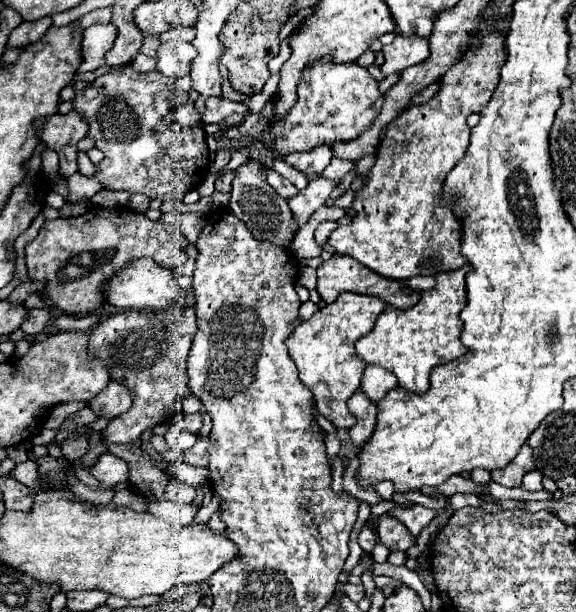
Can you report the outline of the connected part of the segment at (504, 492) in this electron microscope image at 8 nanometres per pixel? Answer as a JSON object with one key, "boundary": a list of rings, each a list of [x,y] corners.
{"boundary":[[[490,482],[490,496],[496,500],[550,500],[552,496],[544,490],[528,492],[524,488],[504,488],[496,482]]]}

